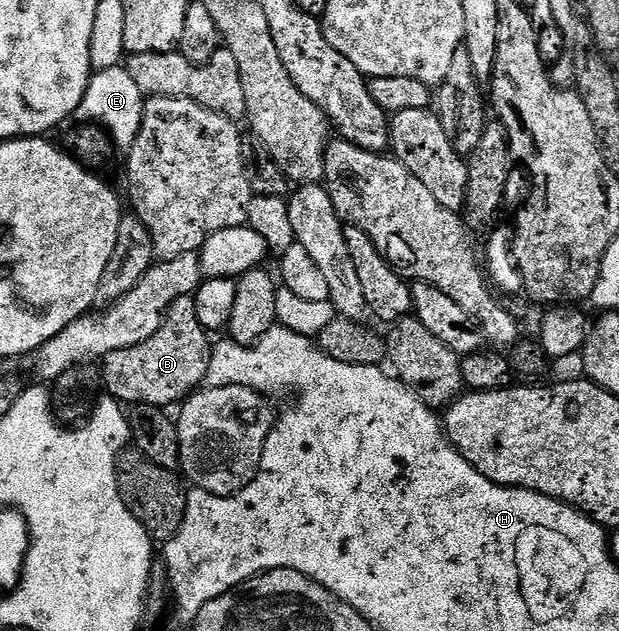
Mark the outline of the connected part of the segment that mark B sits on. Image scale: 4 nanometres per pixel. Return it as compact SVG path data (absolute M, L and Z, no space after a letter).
M193 295L175 299L165 322L159 331L155 331L155 335L151 335L151 339L135 347L123 347L123 351L111 351L104 357L99 365L99 377L108 396L129 407L170 407L184 402L202 388L209 366L211 337L196 319L195 301Z

